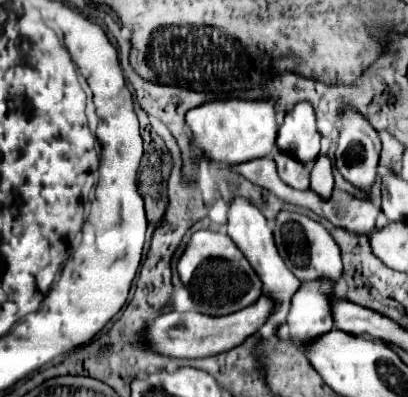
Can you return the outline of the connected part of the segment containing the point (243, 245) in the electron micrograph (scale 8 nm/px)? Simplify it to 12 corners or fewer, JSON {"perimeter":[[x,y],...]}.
{"perimeter":[[236,197],[228,235],[240,247],[282,333],[300,281],[280,257],[266,217]]}

